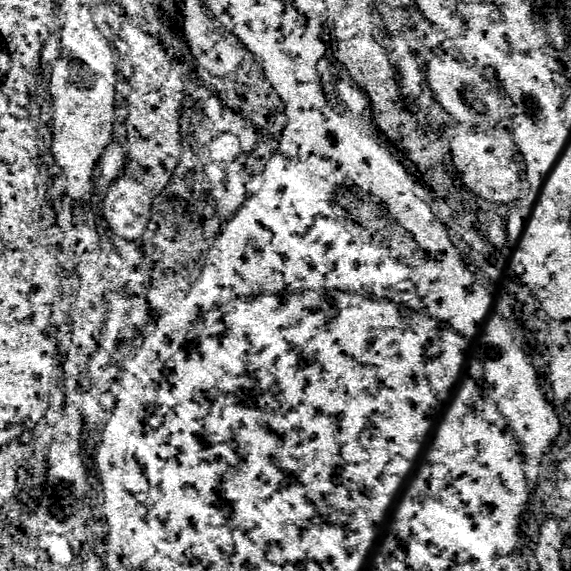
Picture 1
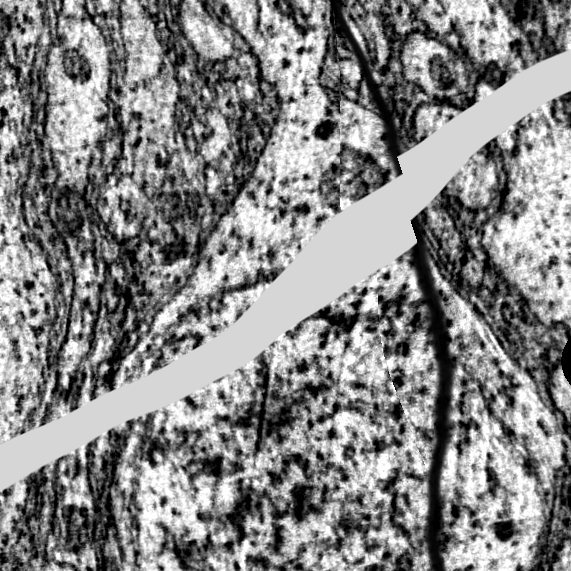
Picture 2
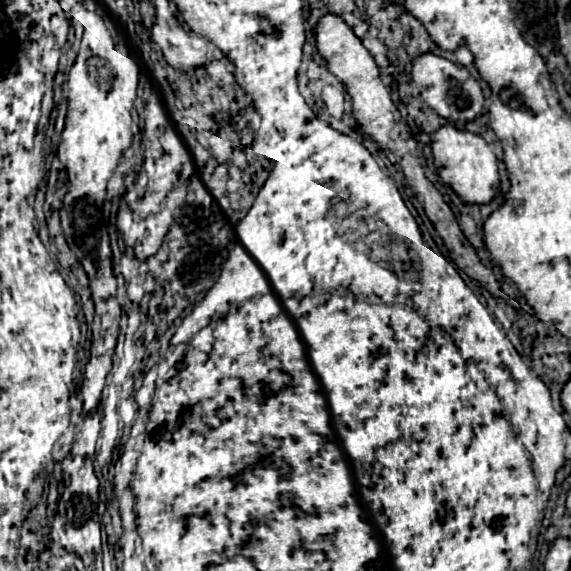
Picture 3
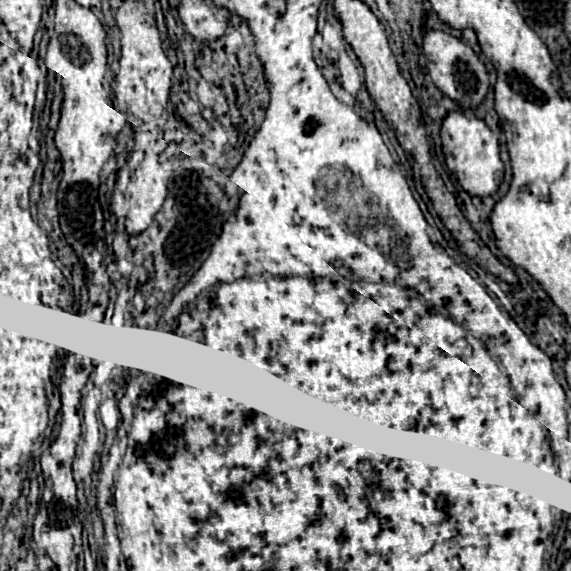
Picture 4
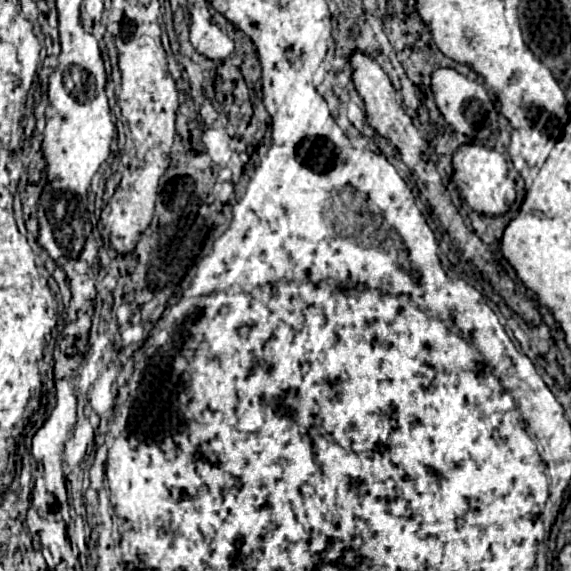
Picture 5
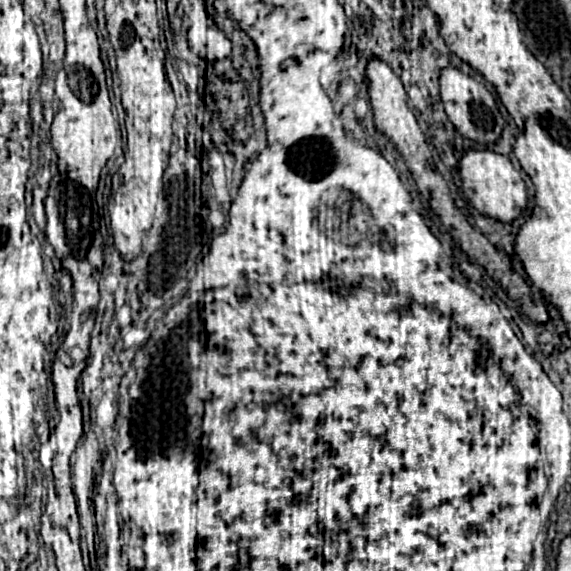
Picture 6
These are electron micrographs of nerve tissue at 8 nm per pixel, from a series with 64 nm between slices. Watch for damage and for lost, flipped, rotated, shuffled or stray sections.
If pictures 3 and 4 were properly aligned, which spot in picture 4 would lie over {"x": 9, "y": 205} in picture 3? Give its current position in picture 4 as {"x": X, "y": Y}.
{"x": 9, "y": 191}

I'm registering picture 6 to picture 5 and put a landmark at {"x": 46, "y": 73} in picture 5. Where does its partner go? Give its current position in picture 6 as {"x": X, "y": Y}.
{"x": 52, "y": 71}

